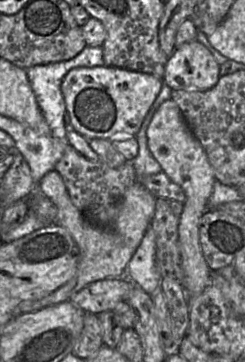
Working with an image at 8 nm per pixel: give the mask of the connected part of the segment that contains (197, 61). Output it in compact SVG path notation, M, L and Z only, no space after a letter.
M198 39L175 48L169 56L162 76L164 84L173 90L208 90L219 78L220 64Z

